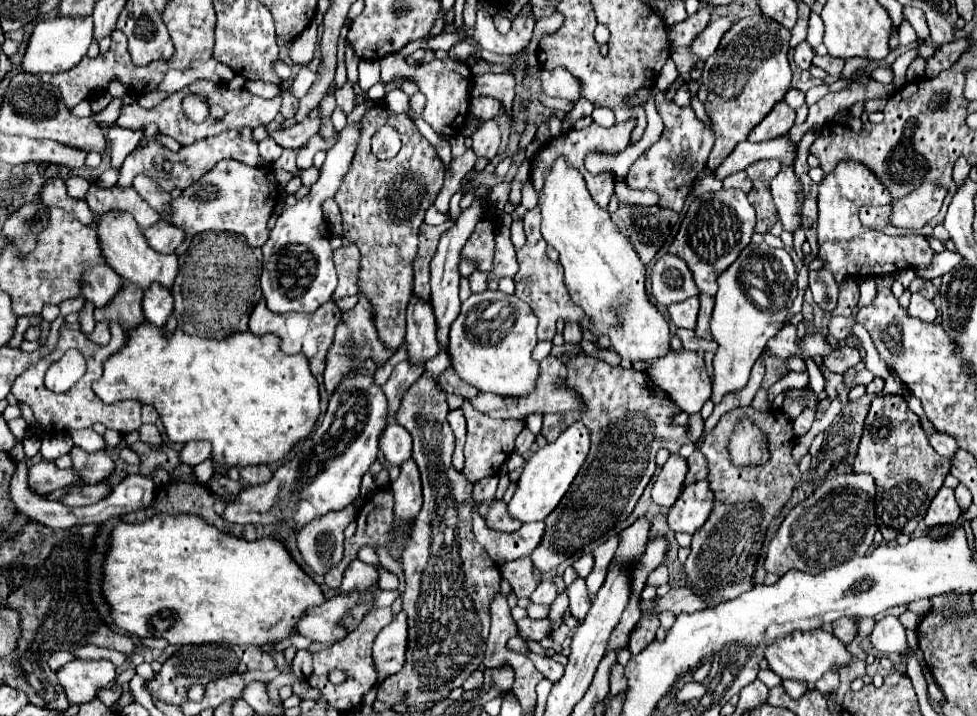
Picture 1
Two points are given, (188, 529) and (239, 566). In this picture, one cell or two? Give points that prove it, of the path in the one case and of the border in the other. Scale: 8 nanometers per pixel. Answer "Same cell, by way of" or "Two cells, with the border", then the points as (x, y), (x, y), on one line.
Same cell, by way of (215, 546)

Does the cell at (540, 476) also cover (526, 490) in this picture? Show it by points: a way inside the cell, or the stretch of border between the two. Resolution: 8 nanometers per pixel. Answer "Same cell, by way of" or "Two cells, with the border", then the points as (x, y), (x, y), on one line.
Same cell, by way of (534, 485)

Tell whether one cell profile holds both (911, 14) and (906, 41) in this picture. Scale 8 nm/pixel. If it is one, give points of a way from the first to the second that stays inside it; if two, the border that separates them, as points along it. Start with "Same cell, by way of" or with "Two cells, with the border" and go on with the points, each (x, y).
Two cells, with the border (904, 18), (909, 23), (911, 23), (920, 41)

